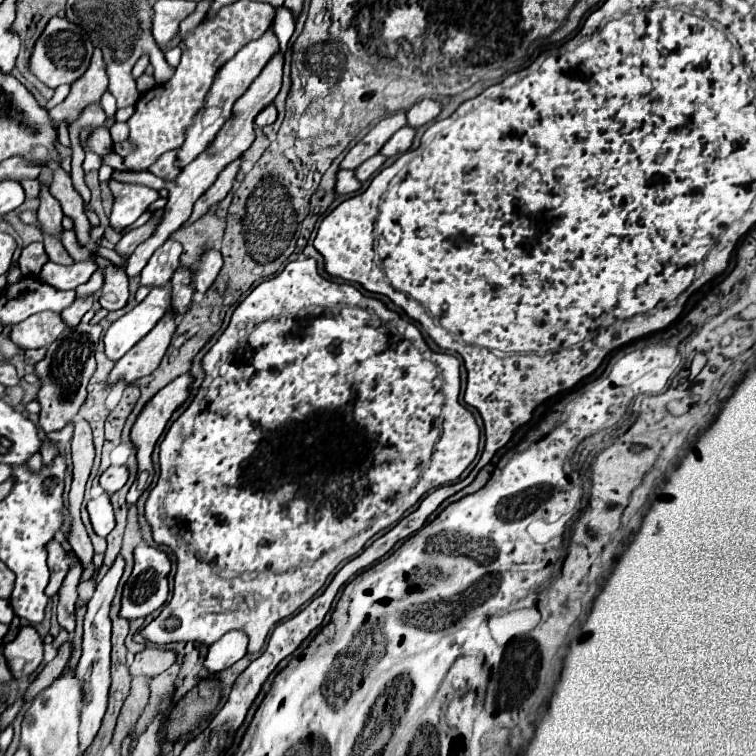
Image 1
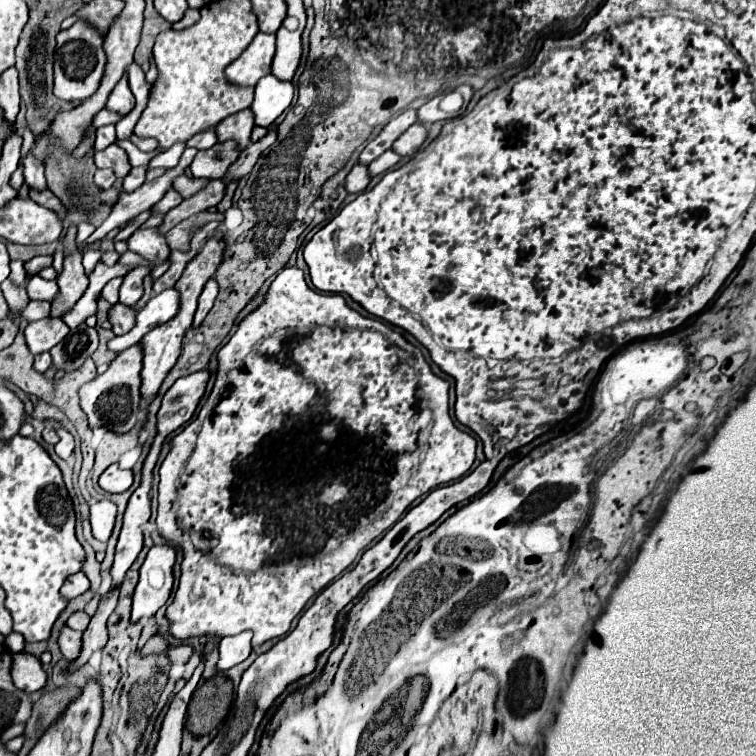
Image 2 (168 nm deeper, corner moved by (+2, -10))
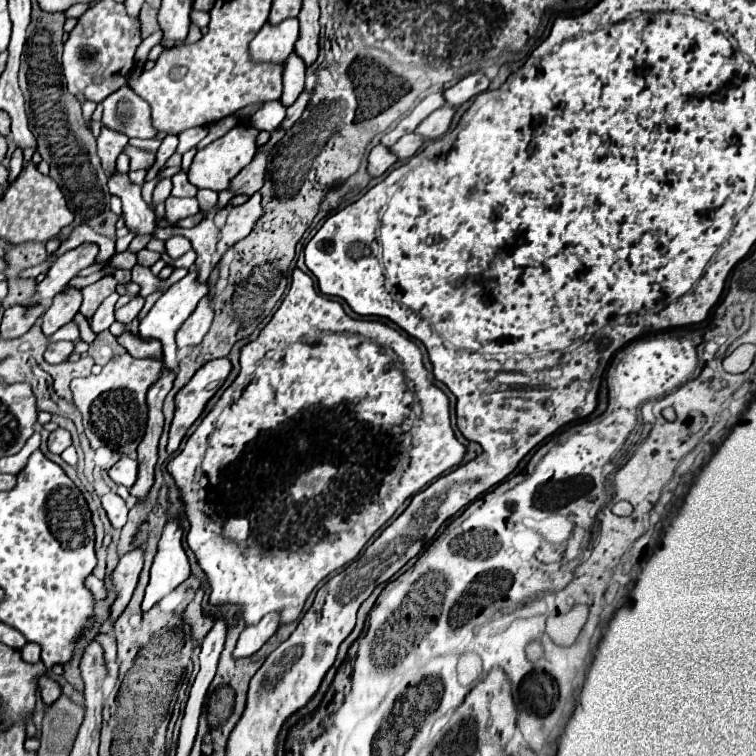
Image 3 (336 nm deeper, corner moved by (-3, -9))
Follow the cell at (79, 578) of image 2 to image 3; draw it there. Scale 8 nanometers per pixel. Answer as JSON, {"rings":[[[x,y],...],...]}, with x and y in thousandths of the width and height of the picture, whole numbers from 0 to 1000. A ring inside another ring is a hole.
{"rings":[[[122,759],[114,765],[114,778],[122,783],[124,794],[135,794],[135,791],[140,788],[138,770],[135,770],[135,767],[130,767],[130,765],[127,765],[127,762],[122,762]]]}

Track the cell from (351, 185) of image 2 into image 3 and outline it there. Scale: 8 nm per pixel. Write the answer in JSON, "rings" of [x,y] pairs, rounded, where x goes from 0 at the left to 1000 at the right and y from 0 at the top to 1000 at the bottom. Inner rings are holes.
{"rings":[[[500,190],[500,193],[495,193],[495,196],[489,198],[489,204],[487,204],[487,230],[489,230],[492,235],[505,233],[521,214],[524,214],[524,206],[516,201],[516,196]]]}

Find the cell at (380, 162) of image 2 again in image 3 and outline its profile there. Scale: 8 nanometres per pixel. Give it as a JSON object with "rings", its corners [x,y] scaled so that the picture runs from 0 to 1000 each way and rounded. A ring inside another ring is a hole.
{"rings":[[[537,177],[519,193],[519,204],[524,204],[526,212],[540,212],[553,201],[553,196],[558,196],[558,190],[561,185],[553,177]]]}

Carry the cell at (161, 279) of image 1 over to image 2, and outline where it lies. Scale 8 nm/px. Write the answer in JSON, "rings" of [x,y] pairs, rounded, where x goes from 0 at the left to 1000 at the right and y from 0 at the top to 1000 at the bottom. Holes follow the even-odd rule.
{"rings":[[[208,300],[197,303],[181,303],[171,316],[168,316],[171,332],[184,335],[187,340],[197,343],[200,351],[210,351],[224,343],[224,327],[218,321],[218,311],[210,308]]]}

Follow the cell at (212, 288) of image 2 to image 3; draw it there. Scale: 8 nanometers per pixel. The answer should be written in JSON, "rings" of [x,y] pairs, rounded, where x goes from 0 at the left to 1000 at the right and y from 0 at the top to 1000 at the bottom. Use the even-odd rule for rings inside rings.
{"rings":[[[275,392],[265,399],[265,405],[257,410],[257,415],[233,439],[235,460],[265,455],[280,431],[280,421],[283,421],[283,397]]]}

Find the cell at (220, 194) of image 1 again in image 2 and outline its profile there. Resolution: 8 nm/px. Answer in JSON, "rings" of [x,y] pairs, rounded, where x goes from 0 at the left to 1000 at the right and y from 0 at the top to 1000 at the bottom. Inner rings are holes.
{"rings":[[[356,168],[353,179],[348,184],[343,184],[340,189],[329,189],[329,194],[324,194],[316,205],[316,210],[306,218],[306,231],[300,231],[300,237],[295,237],[295,242],[306,242],[308,237],[316,237],[327,229],[332,229],[335,218],[340,216],[343,205],[356,197],[361,189],[366,187],[366,168]]]}

